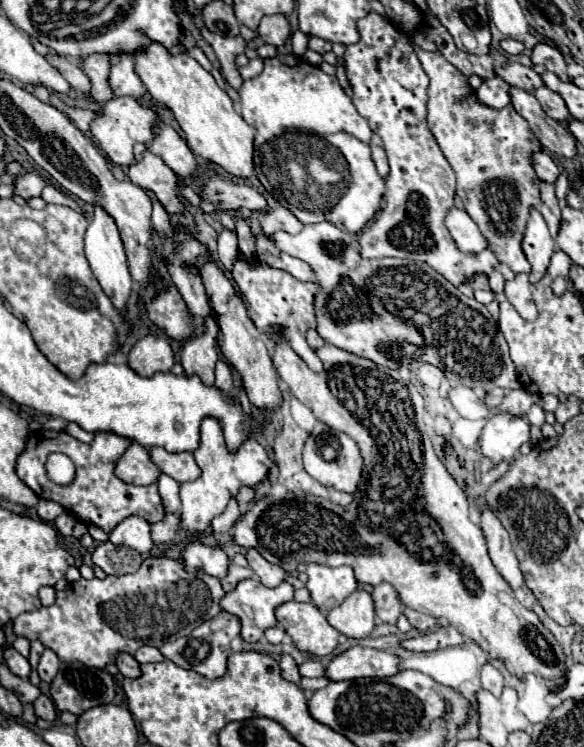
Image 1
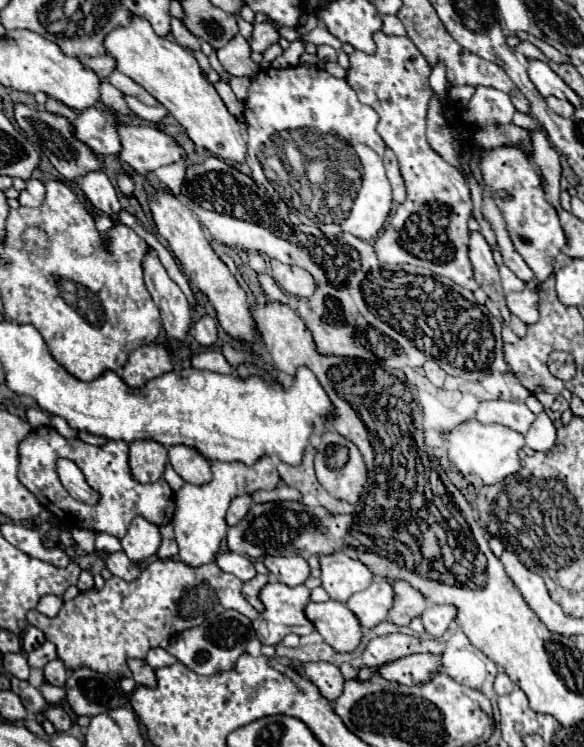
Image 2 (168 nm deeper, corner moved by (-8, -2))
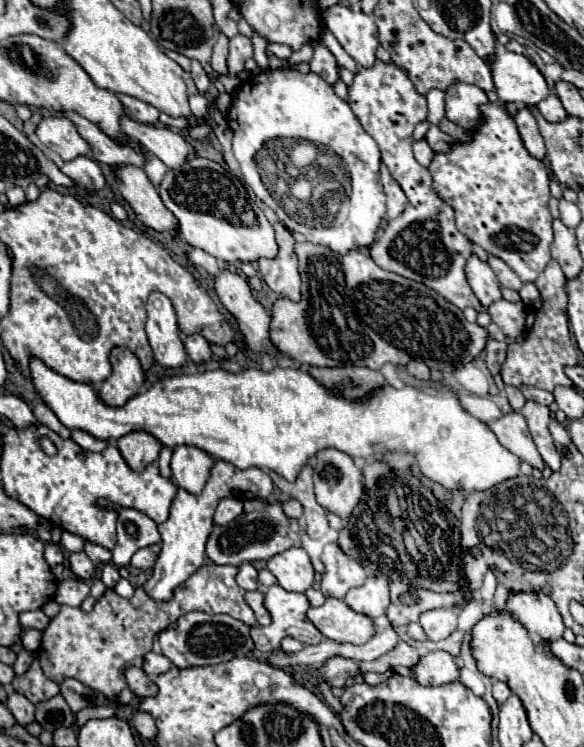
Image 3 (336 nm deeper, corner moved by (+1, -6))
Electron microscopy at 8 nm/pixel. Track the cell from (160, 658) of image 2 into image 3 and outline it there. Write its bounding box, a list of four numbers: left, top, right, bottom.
[143,653,171,677]

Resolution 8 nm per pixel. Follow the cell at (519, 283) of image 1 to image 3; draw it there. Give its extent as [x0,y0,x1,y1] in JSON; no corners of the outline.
[489,299,525,339]

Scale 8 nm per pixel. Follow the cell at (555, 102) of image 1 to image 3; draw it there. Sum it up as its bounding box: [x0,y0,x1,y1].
[537,95,567,123]

